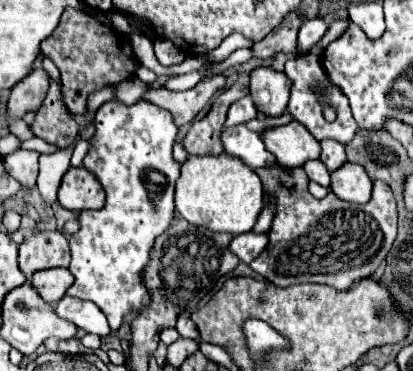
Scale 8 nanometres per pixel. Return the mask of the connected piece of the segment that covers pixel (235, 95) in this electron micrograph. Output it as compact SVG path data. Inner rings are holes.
M240 75L238 81L224 89L218 99L214 101L212 109L208 111L208 115L200 121L194 121L192 127L188 129L186 137L182 139L182 147L190 153L190 155L200 155L200 153L222 153L222 141L220 141L220 133L224 129L224 121L226 121L226 113L228 107L238 101L240 97L248 95L250 89L250 77L248 75Z

